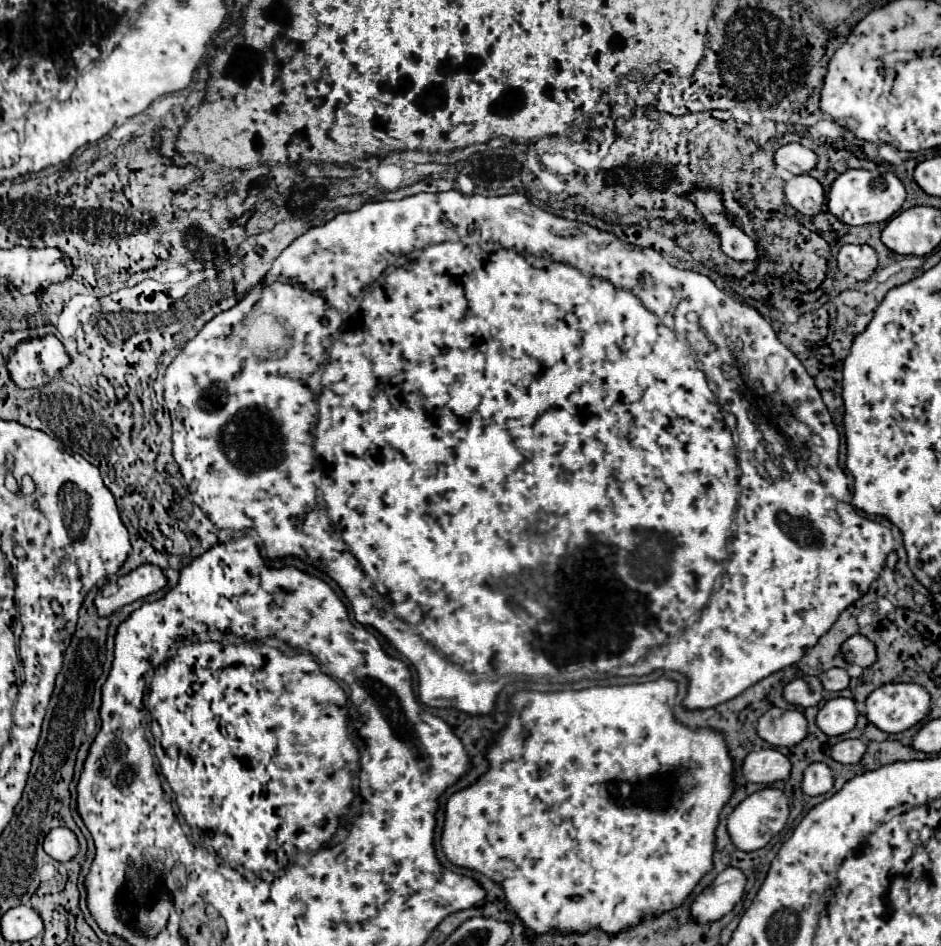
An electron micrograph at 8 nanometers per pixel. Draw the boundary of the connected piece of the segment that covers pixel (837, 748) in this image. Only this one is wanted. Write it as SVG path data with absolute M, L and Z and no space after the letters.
M841 740L831 748L831 756L841 764L857 764L863 758L865 750L867 746L861 740Z

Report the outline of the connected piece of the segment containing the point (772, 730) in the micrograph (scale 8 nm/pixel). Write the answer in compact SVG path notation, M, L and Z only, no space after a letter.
M771 708L757 722L757 732L773 746L795 746L807 736L807 718L799 710Z

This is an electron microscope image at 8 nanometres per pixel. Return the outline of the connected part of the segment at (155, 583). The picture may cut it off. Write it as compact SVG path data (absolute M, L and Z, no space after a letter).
M143 564L117 580L115 594L111 596L97 594L95 600L97 612L101 612L101 616L111 616L115 610L123 608L125 604L131 604L153 592L159 592L161 588L165 588L165 584L167 584L167 576L159 566Z

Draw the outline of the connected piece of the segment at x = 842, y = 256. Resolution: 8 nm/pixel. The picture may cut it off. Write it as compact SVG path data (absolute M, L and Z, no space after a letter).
M845 244L837 254L837 266L855 280L869 280L877 268L877 254L867 244Z

